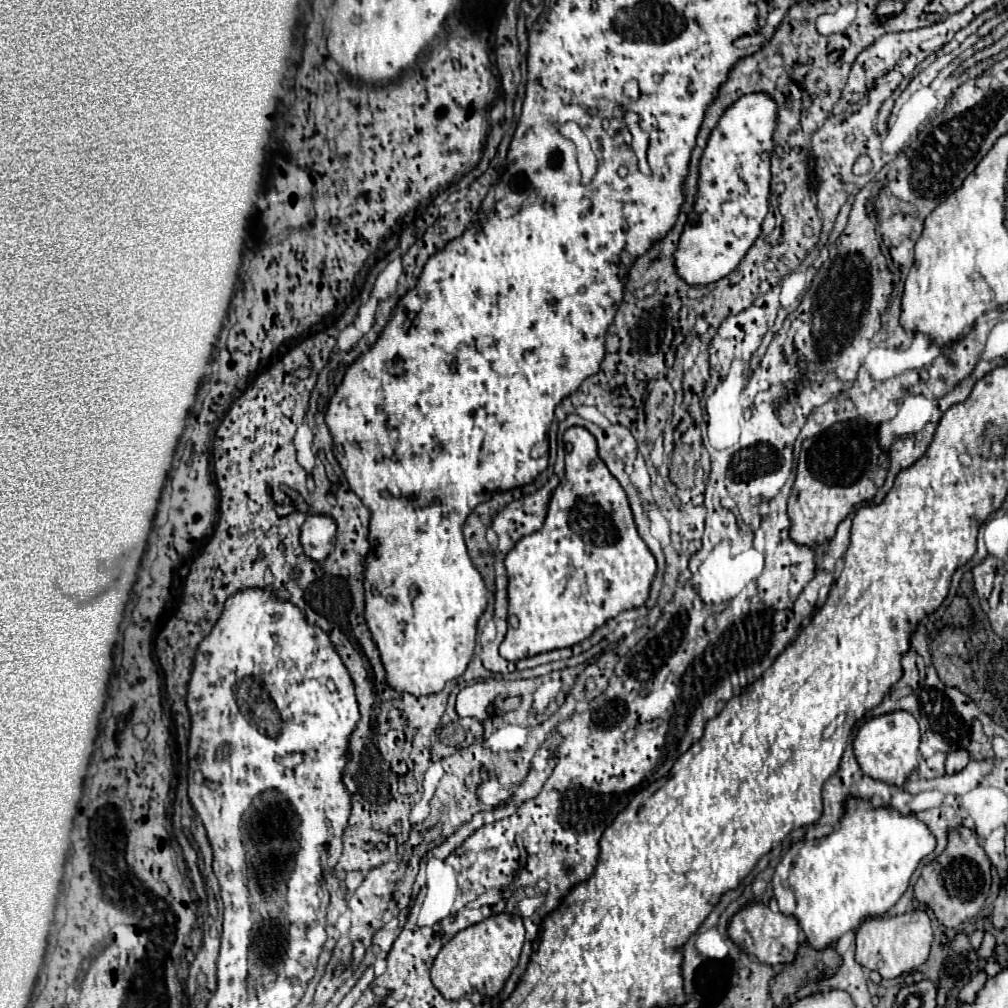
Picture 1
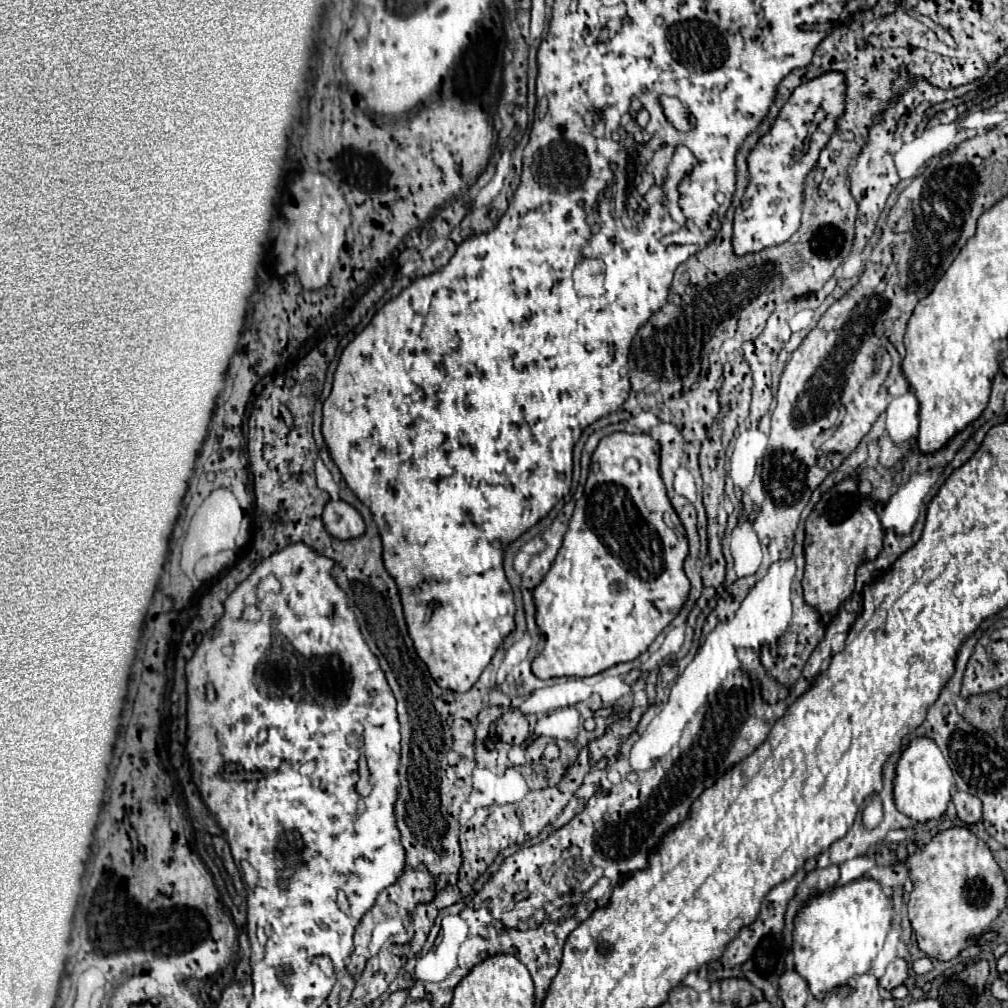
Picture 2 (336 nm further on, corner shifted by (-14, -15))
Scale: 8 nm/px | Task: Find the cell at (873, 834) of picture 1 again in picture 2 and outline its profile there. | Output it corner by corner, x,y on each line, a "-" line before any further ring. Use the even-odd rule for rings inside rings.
859,878
817,892
799,908
793,926
793,964
817,1000
871,968
891,930
891,916
891,898
881,894
881,886
873,878

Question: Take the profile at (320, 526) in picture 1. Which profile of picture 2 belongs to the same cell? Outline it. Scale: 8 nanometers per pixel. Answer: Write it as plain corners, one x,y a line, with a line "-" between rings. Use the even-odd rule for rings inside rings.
331,500
323,512
327,532
337,540
351,540
365,532
361,514
343,500

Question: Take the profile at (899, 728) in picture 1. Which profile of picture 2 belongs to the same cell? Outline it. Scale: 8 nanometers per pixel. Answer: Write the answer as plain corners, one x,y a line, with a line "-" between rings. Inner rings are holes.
919,736
909,742
909,746
901,752
901,758
897,762
895,780
893,780
895,806
899,812
907,814
915,822
927,822
933,818
941,818
951,800
949,792
953,784
955,784
953,772
949,764
945,762
943,754
939,752
937,744
927,736

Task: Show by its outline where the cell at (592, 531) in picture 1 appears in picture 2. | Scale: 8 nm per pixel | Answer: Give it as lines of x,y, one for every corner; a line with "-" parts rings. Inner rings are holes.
613,432
599,440
591,456
593,470
589,472
583,498
575,504
563,546
545,578
533,590
535,622
543,638
543,648
531,664
537,678
593,676
615,664
635,660
647,652
649,644
679,614
687,600
689,580
683,572
687,536
667,500
665,484
657,468
657,450
659,444
643,432
-
627,458
637,458
637,472
631,474
623,468

